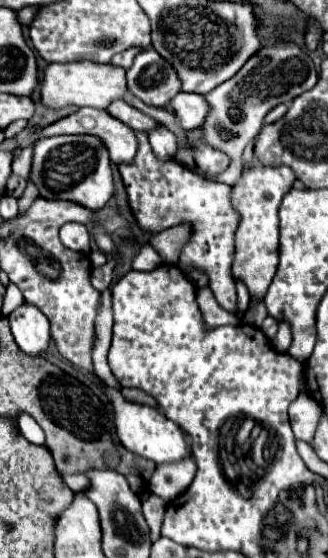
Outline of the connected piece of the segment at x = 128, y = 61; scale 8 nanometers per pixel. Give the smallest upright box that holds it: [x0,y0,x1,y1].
[112,47,144,69]

